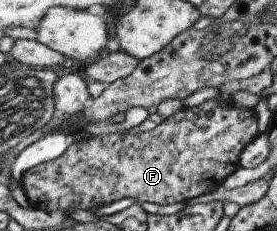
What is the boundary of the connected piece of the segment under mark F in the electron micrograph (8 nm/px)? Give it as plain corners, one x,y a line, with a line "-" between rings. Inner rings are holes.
215,98
207,100
192,108
183,108
169,116
154,129
146,132
134,133
132,130
125,132
90,136
81,143
73,143
65,153
55,159
40,163
28,169
19,180
29,205
33,208
52,212
62,212
73,209
89,209
109,205
119,199
135,199
137,204
158,203
171,205
181,203
208,194
222,185
223,180
238,171
239,156
258,135
257,114
234,103
222,106

